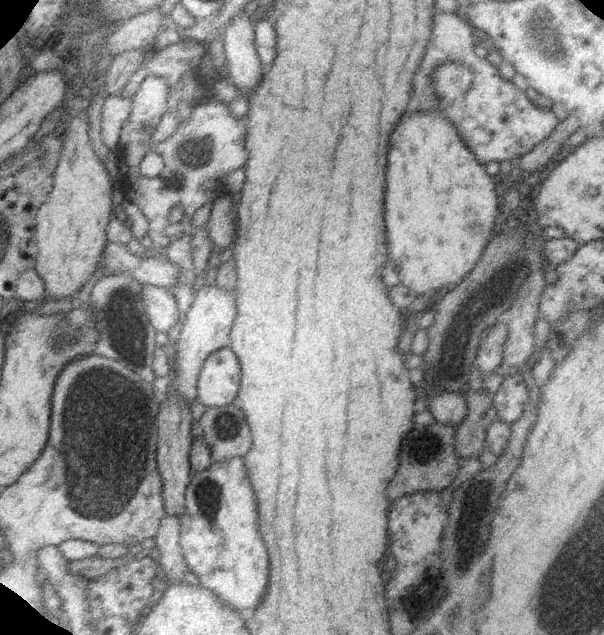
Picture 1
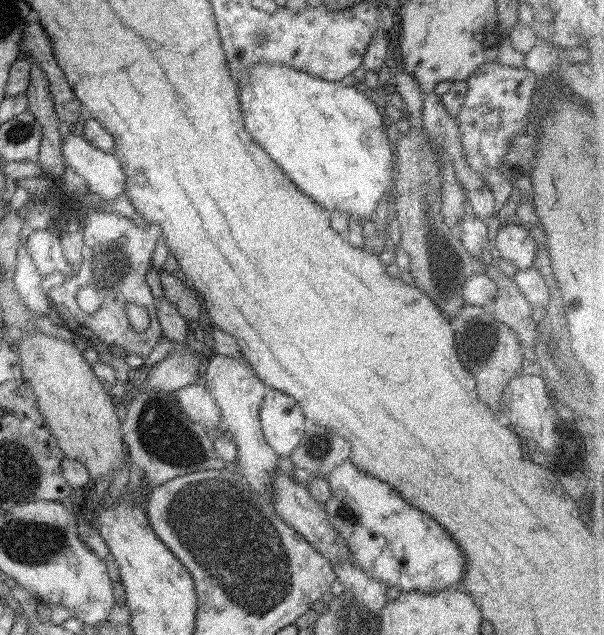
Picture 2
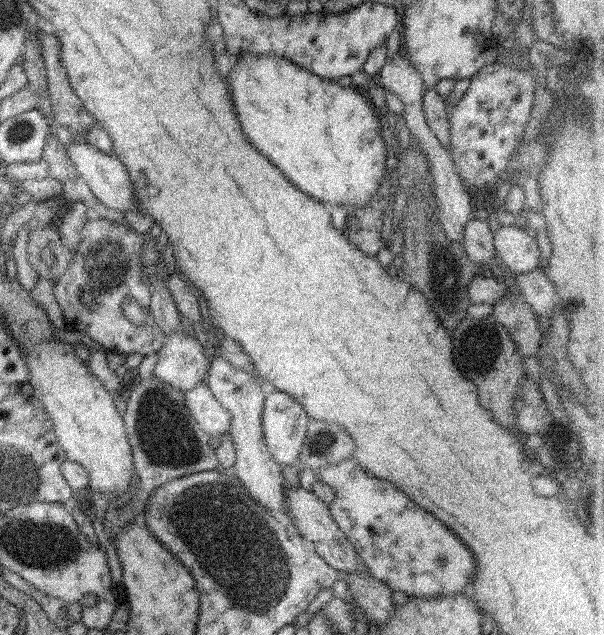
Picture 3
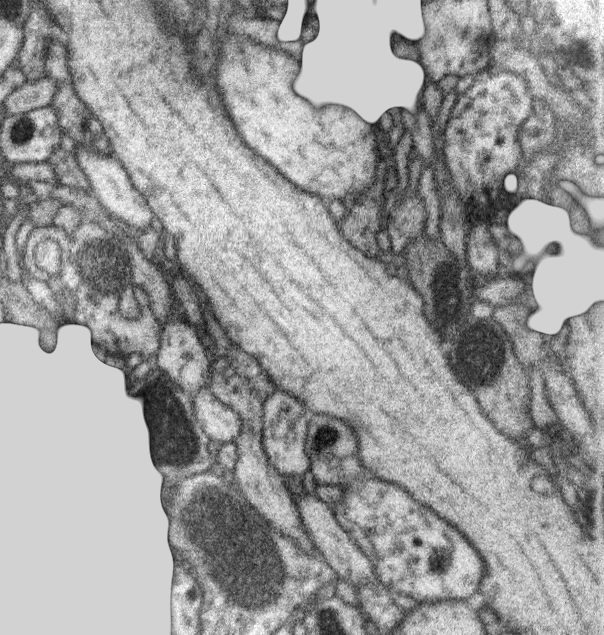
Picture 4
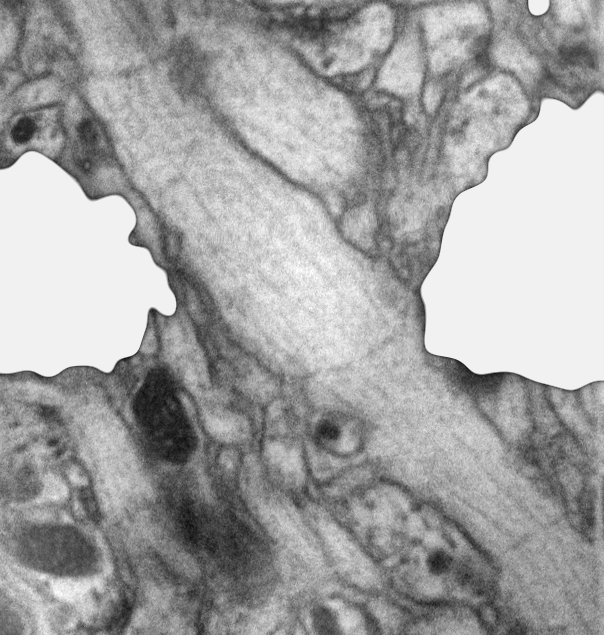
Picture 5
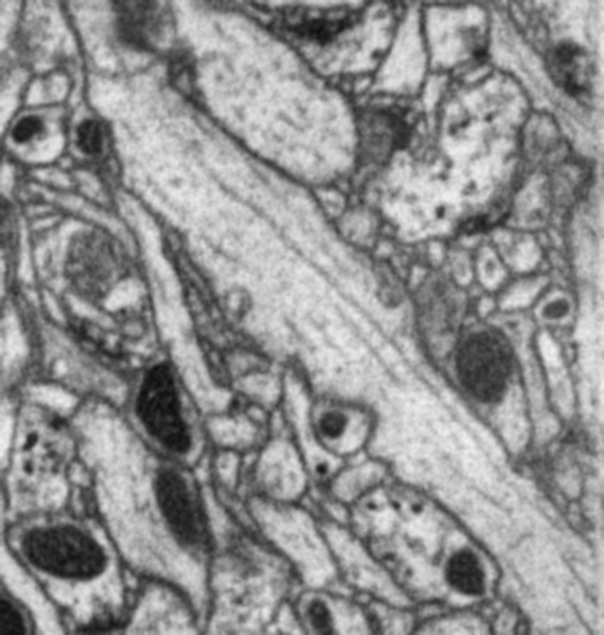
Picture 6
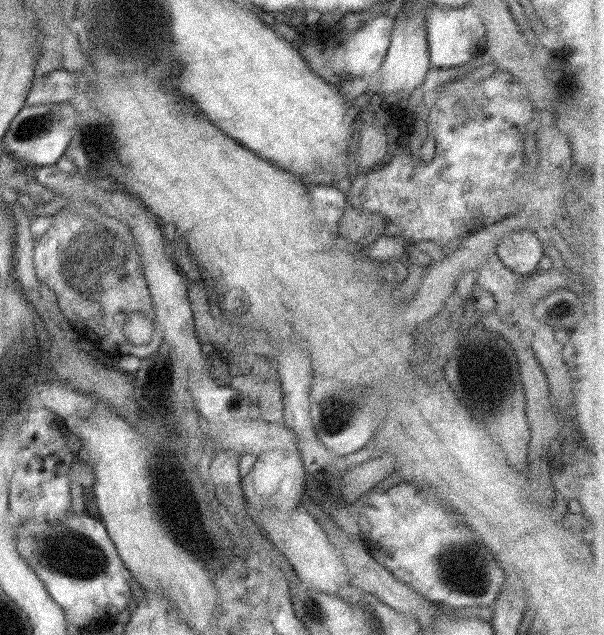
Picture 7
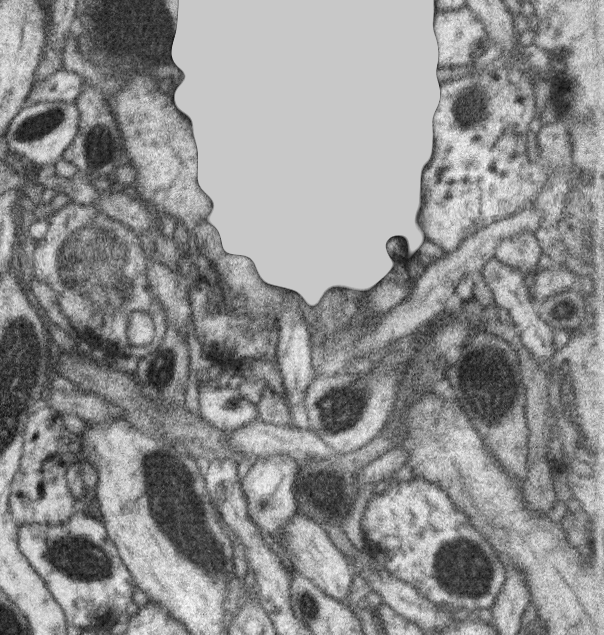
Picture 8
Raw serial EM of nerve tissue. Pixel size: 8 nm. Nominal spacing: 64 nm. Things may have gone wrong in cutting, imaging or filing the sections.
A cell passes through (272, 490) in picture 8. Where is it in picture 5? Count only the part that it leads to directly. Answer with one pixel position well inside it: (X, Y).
(283, 456)

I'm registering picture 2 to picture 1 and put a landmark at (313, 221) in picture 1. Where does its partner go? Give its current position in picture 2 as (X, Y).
(247, 237)

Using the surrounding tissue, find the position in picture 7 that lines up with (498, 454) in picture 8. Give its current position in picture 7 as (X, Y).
(498, 454)

